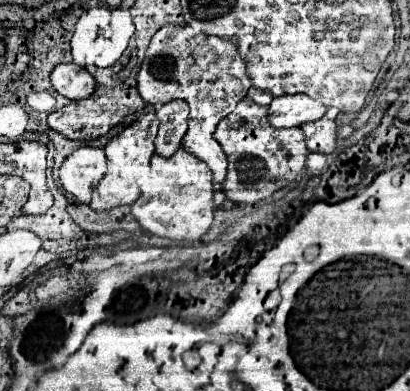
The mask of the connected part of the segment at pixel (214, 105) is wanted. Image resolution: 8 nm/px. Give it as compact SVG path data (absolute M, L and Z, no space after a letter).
M189 25L161 27L153 35L143 65L137 73L137 89L147 103L157 105L157 99L177 97L189 103L191 129L183 139L183 149L209 165L215 177L215 191L221 191L221 183L227 173L227 159L219 149L219 143L215 143L213 133L217 123L235 111L237 103L247 95L249 87L251 79L237 45L215 35L195 33Z

